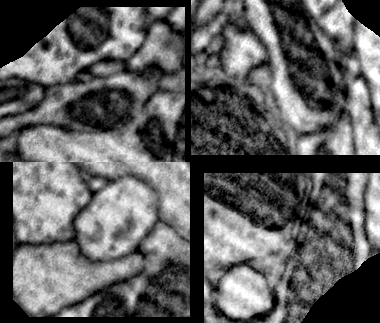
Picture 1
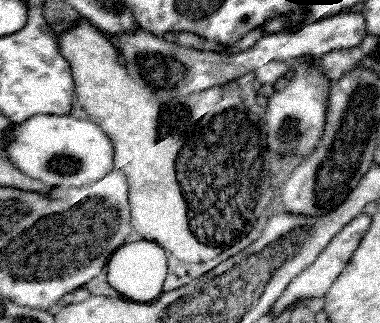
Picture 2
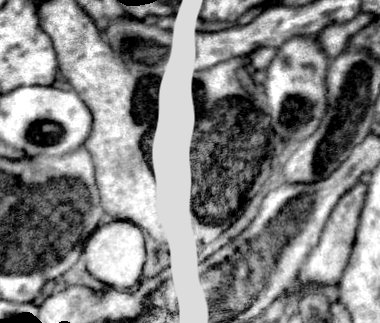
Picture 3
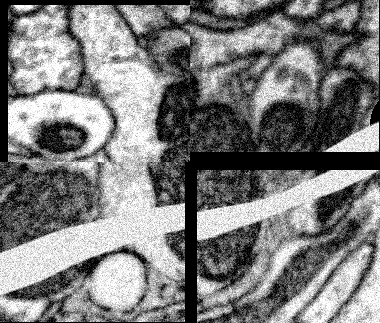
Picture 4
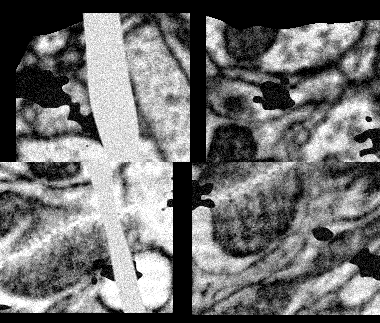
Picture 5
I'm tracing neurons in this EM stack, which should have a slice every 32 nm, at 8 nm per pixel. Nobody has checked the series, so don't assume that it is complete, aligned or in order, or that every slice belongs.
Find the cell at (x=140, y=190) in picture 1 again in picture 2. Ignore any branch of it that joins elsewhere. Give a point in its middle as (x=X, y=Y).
(x=29, y=146)

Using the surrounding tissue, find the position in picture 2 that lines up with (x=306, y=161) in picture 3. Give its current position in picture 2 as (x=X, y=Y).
(x=307, y=187)

